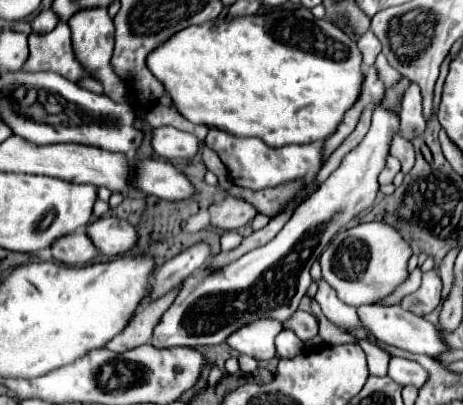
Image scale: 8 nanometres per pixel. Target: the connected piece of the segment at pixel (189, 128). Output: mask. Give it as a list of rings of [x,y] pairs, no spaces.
[[[154,106],[148,114],[146,114],[146,122],[150,126],[174,126],[178,130],[186,130],[190,134],[194,134],[198,140],[204,140],[208,134],[206,126],[196,126],[192,122],[188,122],[174,106],[166,108],[166,106]]]

